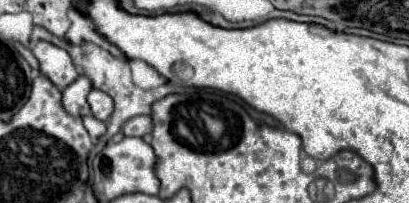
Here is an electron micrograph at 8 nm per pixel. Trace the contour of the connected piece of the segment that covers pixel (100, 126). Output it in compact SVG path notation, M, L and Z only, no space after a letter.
M85 116L85 118L83 118L83 122L85 122L85 128L87 128L87 132L91 134L93 142L95 142L95 140L99 140L99 138L107 132L107 124L105 124L103 120L97 120L95 116Z

